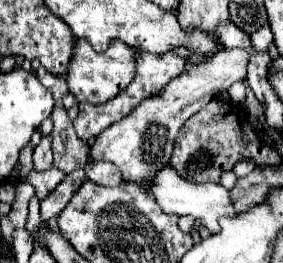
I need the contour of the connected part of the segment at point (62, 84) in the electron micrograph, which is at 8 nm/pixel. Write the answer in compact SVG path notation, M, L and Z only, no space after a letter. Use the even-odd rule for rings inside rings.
M41 66L41 68L37 68L37 70L35 70L35 74L37 74L39 82L41 82L41 84L43 84L51 94L53 94L55 102L57 102L57 104L61 104L61 102L63 102L63 98L69 94L69 88L67 88L65 78L61 78L61 76L55 76L55 74L47 72L43 66Z

